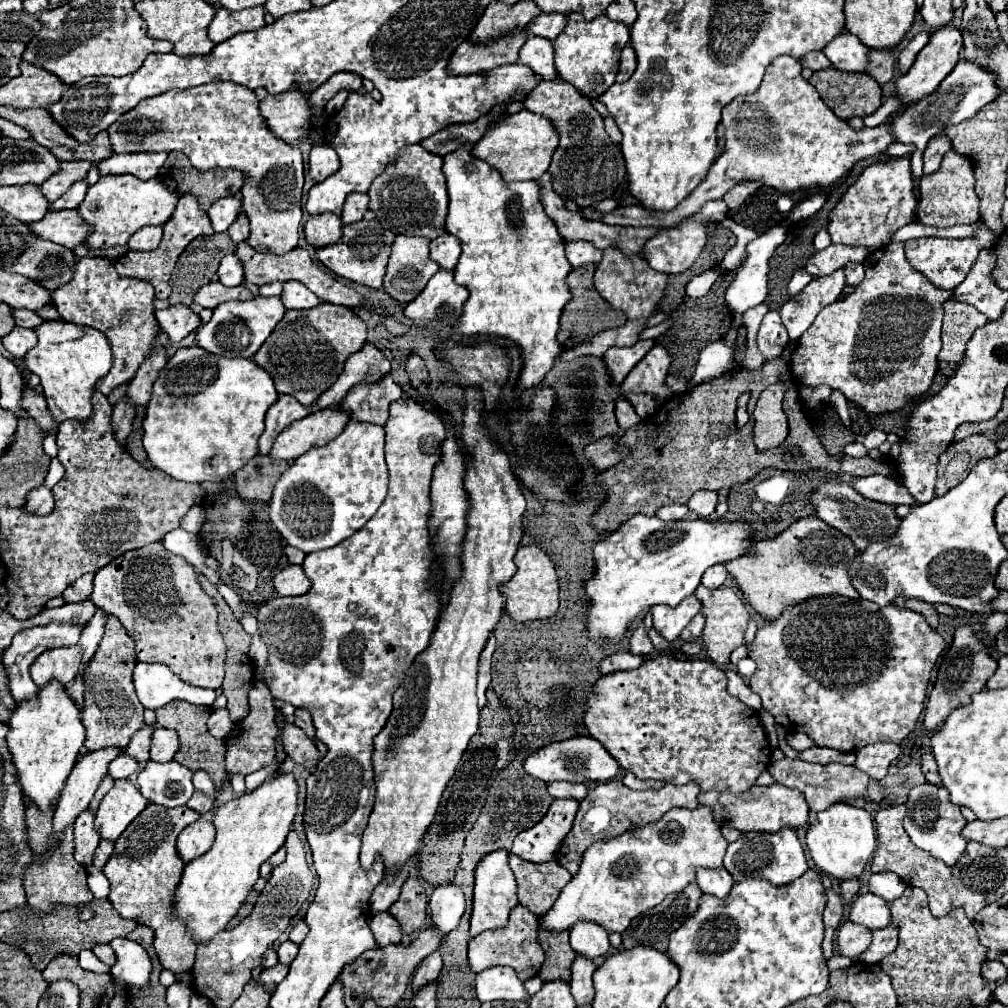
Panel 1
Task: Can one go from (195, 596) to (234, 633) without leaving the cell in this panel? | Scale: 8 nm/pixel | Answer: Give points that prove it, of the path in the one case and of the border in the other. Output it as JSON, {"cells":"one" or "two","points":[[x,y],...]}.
{"cells":"two","points":[[197,574],[200,586],[214,601],[218,611],[217,627],[223,636],[227,648],[225,676],[221,688]]}

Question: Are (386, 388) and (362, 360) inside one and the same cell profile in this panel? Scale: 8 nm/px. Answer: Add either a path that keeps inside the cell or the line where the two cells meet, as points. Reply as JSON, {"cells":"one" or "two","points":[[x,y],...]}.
{"cells":"two","points":[[337,409],[344,396],[356,384],[360,384],[360,382],[375,382],[390,373]]}

